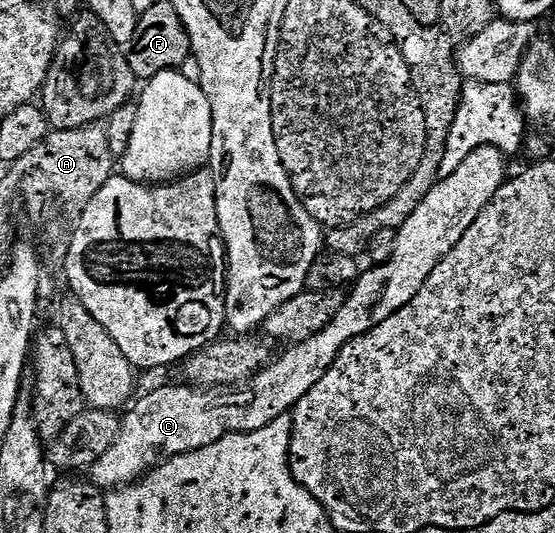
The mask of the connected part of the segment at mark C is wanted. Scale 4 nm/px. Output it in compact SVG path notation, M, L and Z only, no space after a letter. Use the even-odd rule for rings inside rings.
M481 146L468 156L464 156L456 172L439 177L432 192L428 192L428 196L420 200L420 208L416 208L416 212L412 212L412 216L408 216L408 220L404 220L404 224L397 227L391 258L387 263L371 265L370 270L363 269L359 273L358 281L349 287L348 293L343 297L341 308L336 312L336 316L332 316L328 328L324 328L324 332L316 332L316 336L308 340L293 343L289 348L283 349L286 351L279 358L277 355L269 366L254 375L250 381L230 389L199 388L189 384L162 386L159 390L144 395L142 399L139 397L129 407L130 414L121 415L122 427L116 436L116 444L112 444L112 448L108 448L108 452L104 452L104 456L100 456L100 460L89 467L89 481L99 488L128 486L153 470L163 459L175 458L177 454L196 452L200 448L208 448L208 444L216 444L216 440L229 434L256 432L256 428L264 428L264 424L272 424L272 420L290 414L294 405L304 400L304 396L312 392L316 384L320 384L328 368L332 368L336 356L340 356L340 352L349 342L364 336L372 328L384 324L388 316L400 312L400 308L404 308L404 304L408 304L412 296L416 296L416 292L424 288L424 280L432 276L436 264L440 264L440 260L444 260L444 256L448 256L448 252L452 252L452 248L460 244L464 232L468 232L476 216L480 216L482 209L492 201L502 183L506 181L508 177L506 162L508 162L507 155L502 151L494 146Z

